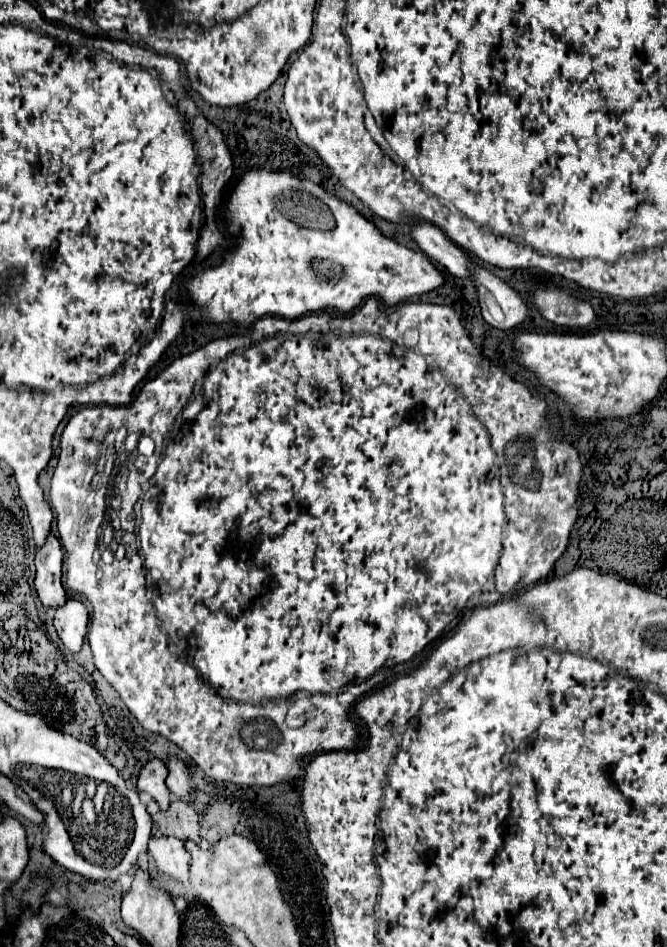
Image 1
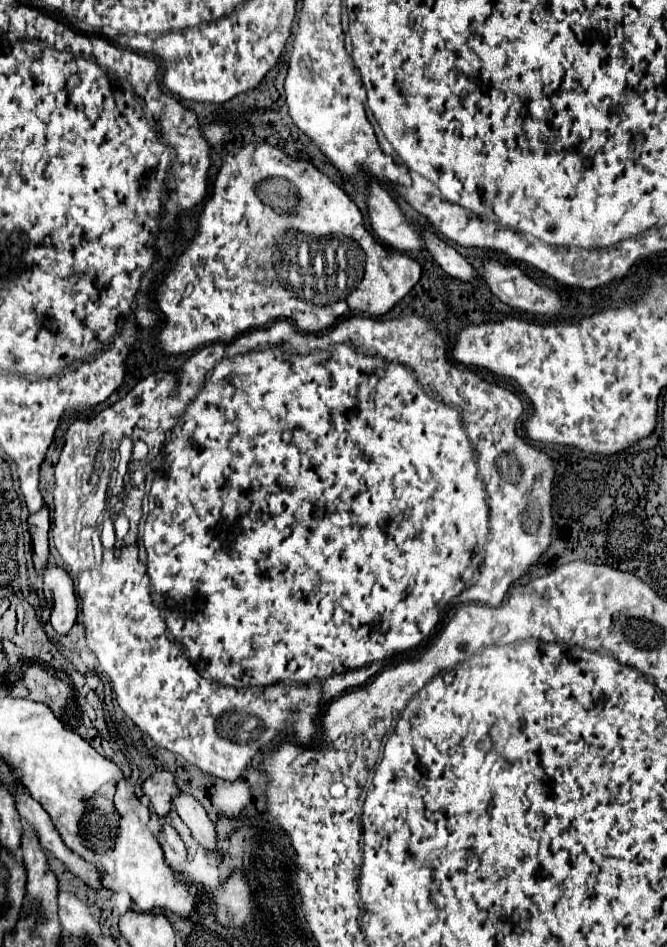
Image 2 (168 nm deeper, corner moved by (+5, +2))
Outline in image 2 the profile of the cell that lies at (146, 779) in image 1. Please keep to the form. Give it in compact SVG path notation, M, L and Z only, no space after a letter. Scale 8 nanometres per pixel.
M159 770L143 782L143 794L149 796L151 806L159 816L165 816L171 810L171 798L179 792L175 786L173 774L169 770Z

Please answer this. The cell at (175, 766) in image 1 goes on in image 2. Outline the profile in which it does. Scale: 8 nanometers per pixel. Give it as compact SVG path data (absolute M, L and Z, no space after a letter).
M179 792L173 798L173 808L181 816L181 820L189 826L199 846L203 846L205 850L215 850L215 826L209 820L205 808L191 794L185 792Z

